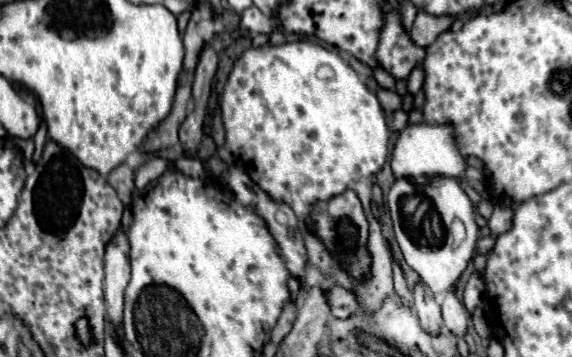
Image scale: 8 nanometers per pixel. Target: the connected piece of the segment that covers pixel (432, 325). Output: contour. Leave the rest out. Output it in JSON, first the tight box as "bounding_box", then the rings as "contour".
{"bounding_box":[414,285,442,335],"contour":[[[422,285],[414,287],[414,309],[420,319],[420,325],[426,333],[438,335],[442,331],[442,315],[440,315],[440,305],[436,303],[434,297],[428,297]]]}

